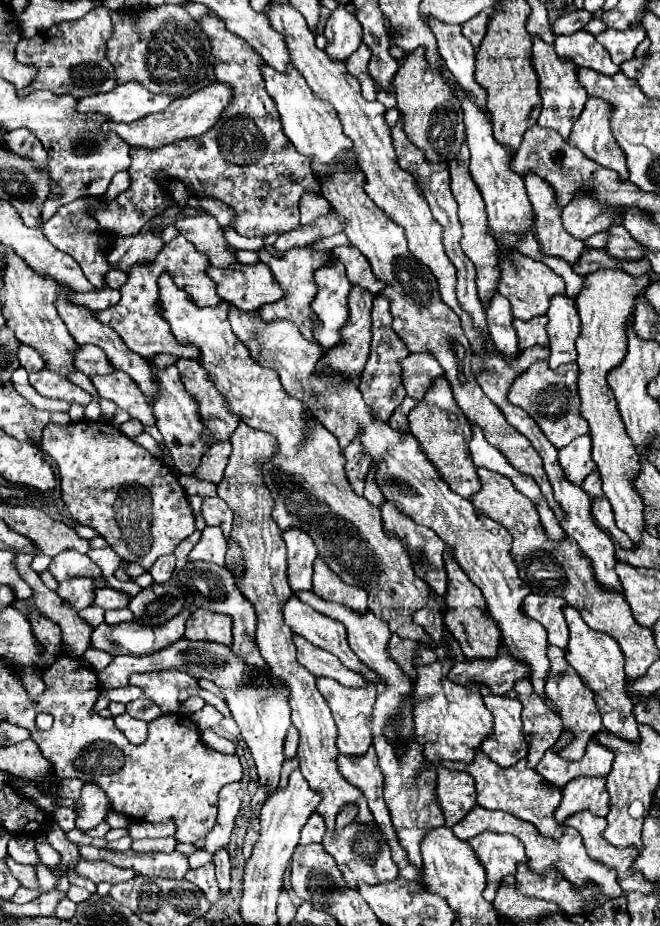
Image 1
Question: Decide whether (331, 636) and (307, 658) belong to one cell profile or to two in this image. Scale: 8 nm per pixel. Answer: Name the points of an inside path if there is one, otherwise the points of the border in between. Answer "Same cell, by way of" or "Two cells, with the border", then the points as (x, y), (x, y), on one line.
Two cells, with the border (293, 634), (301, 635), (310, 643), (333, 653), (346, 667), (359, 671), (369, 682)

